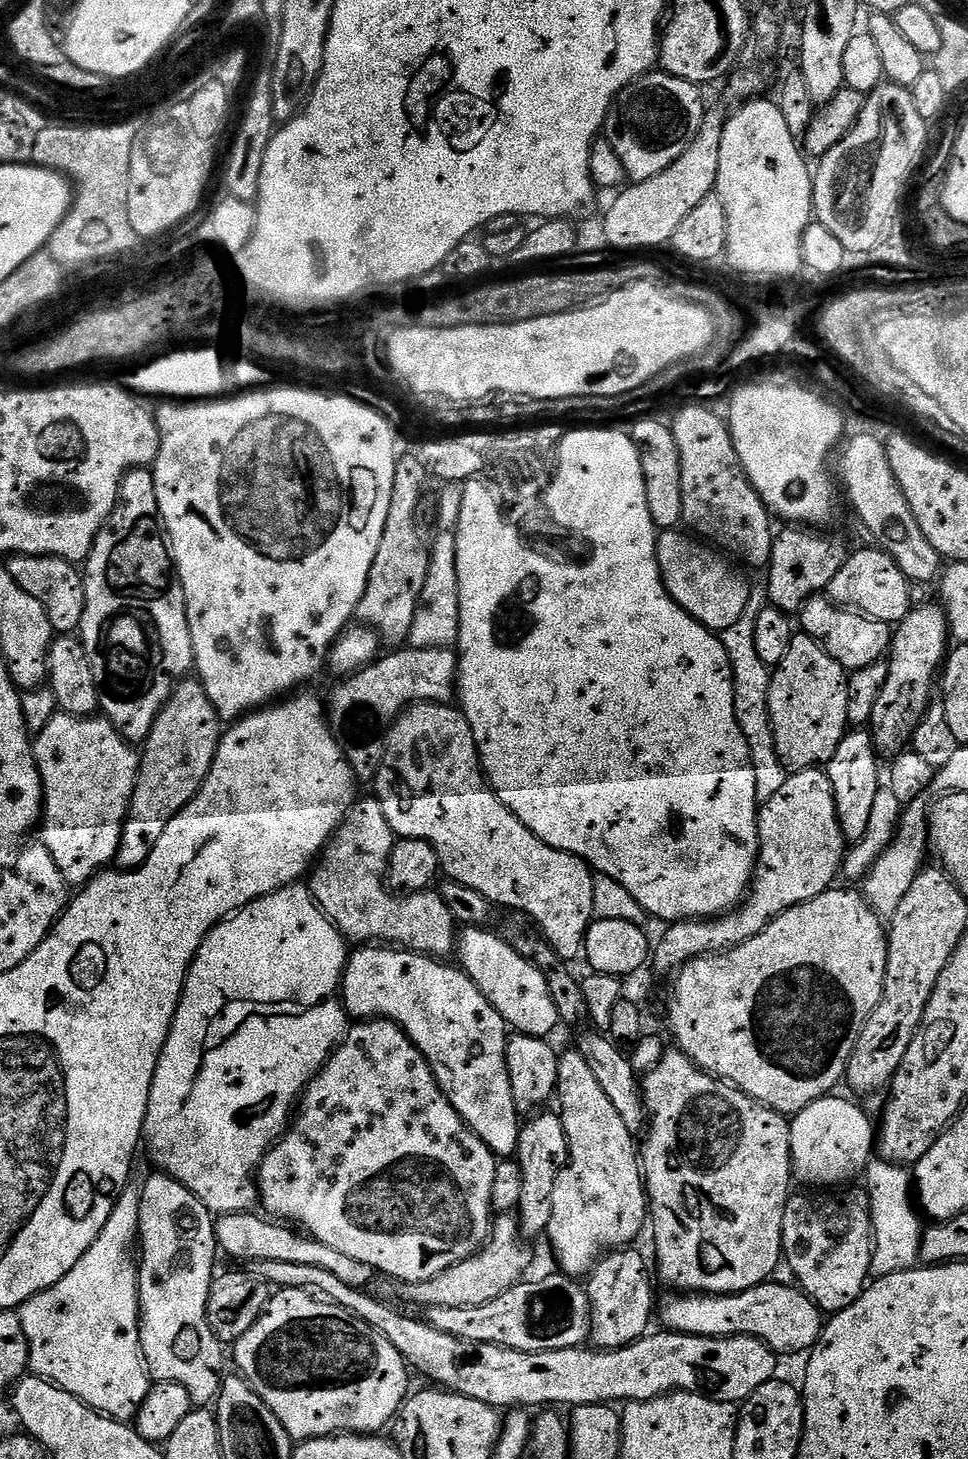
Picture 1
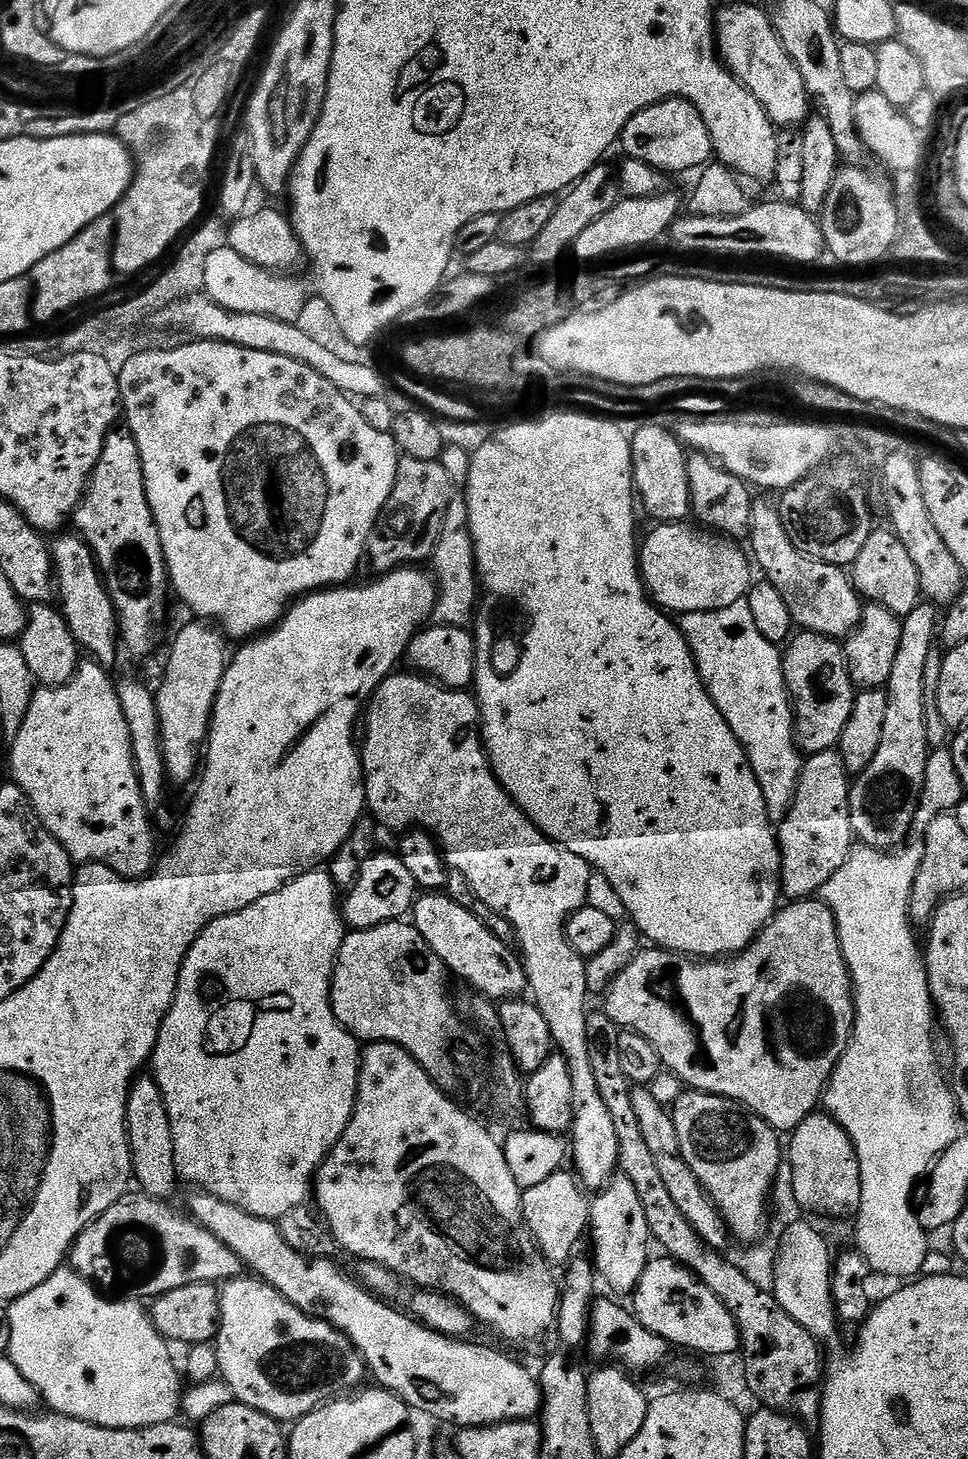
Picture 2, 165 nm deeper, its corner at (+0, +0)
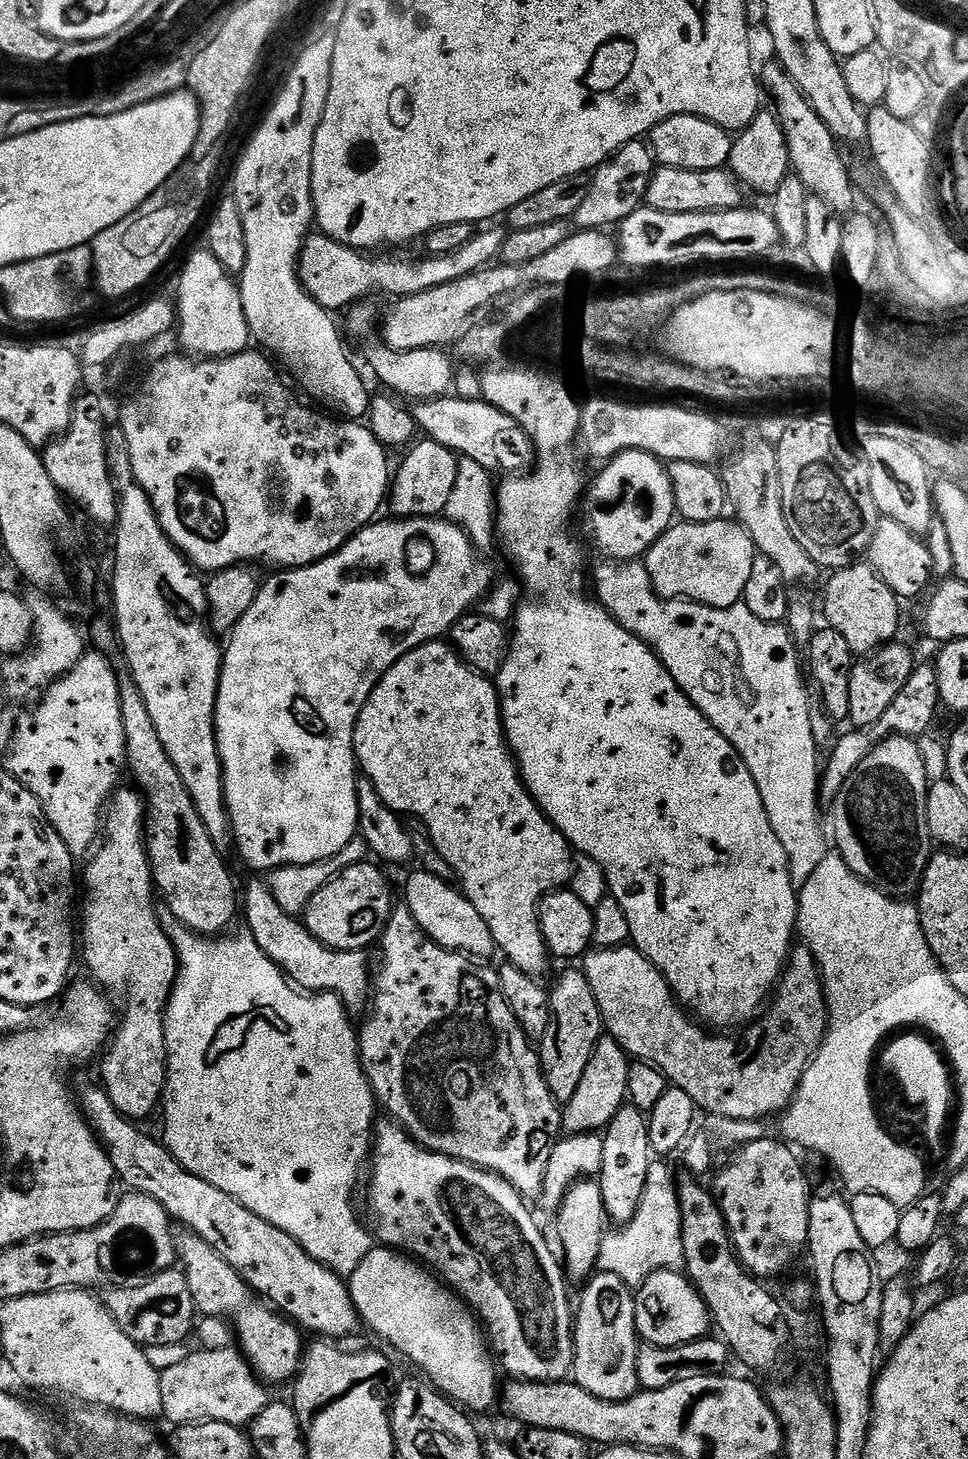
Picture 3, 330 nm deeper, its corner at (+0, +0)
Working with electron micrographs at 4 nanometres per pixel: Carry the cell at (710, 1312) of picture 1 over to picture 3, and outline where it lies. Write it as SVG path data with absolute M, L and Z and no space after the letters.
M683 1271L655 1272L645 1284L639 1285L635 1297L636 1331L644 1344L653 1344L659 1348L677 1348L705 1339L713 1327L706 1302Z

